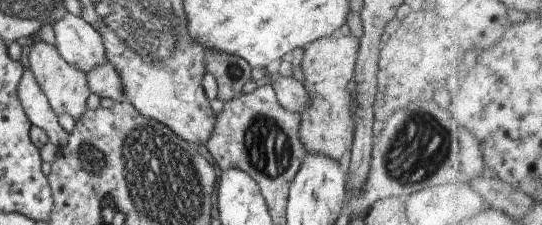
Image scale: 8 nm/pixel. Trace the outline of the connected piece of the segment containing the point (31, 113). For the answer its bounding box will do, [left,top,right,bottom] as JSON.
[16,45,68,148]

